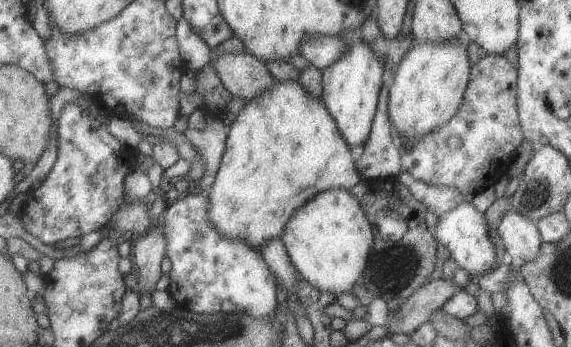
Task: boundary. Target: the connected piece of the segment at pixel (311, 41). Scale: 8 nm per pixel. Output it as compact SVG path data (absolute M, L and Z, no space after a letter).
M311 36L300 42L300 56L318 70L329 67L346 50L344 38L339 36Z

